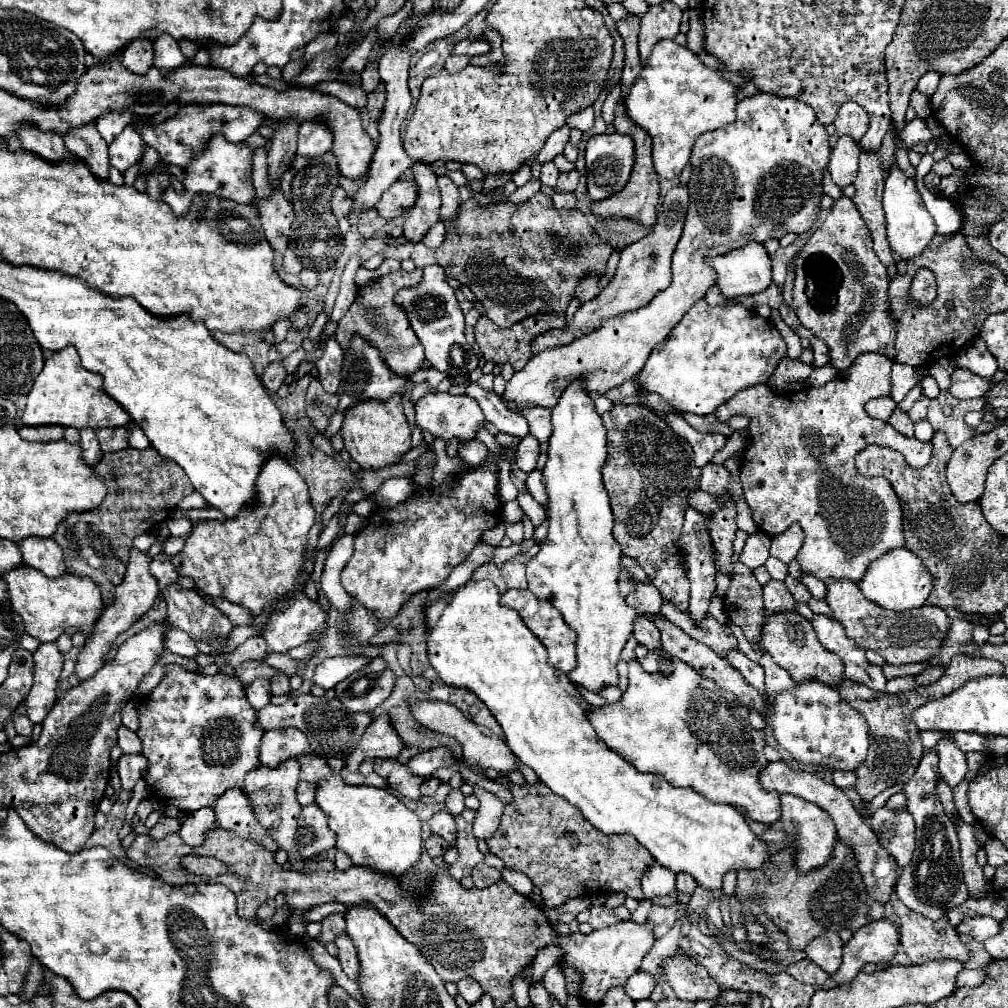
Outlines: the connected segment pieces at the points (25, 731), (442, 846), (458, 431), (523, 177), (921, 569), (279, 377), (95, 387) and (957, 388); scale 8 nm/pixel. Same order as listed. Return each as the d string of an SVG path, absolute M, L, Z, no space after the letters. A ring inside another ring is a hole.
M13 716L13 724L15 724L15 730L19 736L31 736L33 724L27 716Z
M429 836L427 838L427 842L425 842L425 850L427 850L427 854L431 856L431 858L437 858L437 856L441 856L445 850L447 850L447 842L445 840L441 840L441 836Z
M425 394L415 404L415 422L431 432L435 438L441 438L445 442L457 440L459 444L467 444L471 440L477 440L477 432L485 428L487 420L479 408L479 404L471 396L453 396L453 394Z
M522 165L517 171L512 174L512 180L517 187L523 186L532 178L531 169L528 166Z
M897 548L883 554L879 560L875 560L869 566L865 578L859 582L859 588L869 602L875 602L885 610L905 612L905 610L921 608L925 604L927 596L933 590L933 576L929 574L929 568L921 562L921 558L911 554L911 550Z
M271 362L267 368L265 368L263 375L261 376L261 380L263 384L265 384L265 388L267 388L267 390L277 392L277 390L279 390L279 386L283 384L285 376L287 376L287 370L285 370L283 362Z
M67 346L57 354L49 354L41 374L37 376L27 396L27 408L23 412L21 422L25 426L59 424L63 428L73 426L77 430L127 426L127 422L131 420L129 414L111 396L103 392L101 382L103 378L99 378L99 374L93 374L81 366L81 358L77 350L73 350L73 346Z
M955 370L953 372L953 384L951 384L951 394L955 398L983 398L991 388L993 388L993 382L987 380L987 378L979 378L977 374L973 374L971 370Z

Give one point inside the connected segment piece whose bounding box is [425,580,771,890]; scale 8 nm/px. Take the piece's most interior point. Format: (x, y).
(473, 642)

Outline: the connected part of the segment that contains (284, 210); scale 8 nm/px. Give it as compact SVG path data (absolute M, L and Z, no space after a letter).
M273 190L269 200L257 200L255 202L261 212L261 226L267 236L267 242L273 246L275 252L283 254L287 250L289 230L293 222L293 208L285 200L281 190Z

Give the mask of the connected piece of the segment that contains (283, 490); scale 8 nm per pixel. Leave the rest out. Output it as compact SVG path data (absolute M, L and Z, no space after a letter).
M269 458L257 478L257 498L259 502L249 510L241 510L235 520L227 522L199 522L193 526L185 548L173 556L173 564L181 576L191 578L197 590L209 596L221 596L231 604L245 606L251 616L267 612L267 624L263 638L267 642L267 652L289 652L291 648L319 638L327 628L327 610L305 594L305 584L297 584L297 576L305 564L307 536L315 522L315 510L311 506L311 496L305 480L297 470L283 458Z

